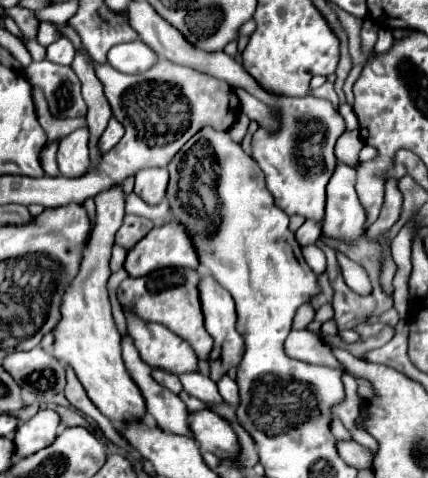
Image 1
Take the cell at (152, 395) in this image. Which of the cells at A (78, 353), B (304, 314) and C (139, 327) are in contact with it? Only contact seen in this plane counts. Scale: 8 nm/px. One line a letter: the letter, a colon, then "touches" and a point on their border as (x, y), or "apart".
A: touches (132, 378)
B: apart
C: touches (138, 352)

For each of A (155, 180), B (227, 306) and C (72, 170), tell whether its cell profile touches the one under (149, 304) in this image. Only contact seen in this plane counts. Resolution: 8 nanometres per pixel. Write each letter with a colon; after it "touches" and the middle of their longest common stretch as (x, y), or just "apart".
A: apart
B: touches (203, 318)
C: apart

